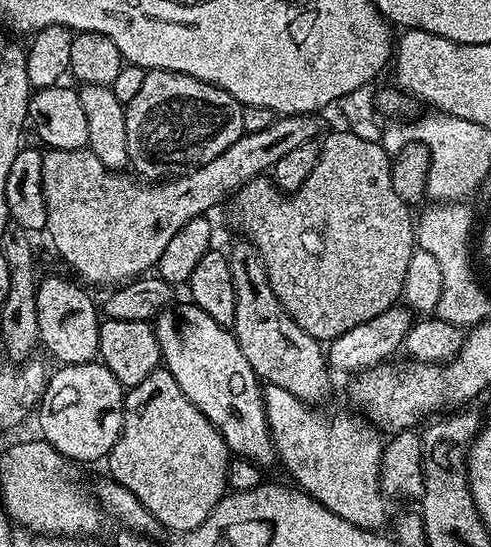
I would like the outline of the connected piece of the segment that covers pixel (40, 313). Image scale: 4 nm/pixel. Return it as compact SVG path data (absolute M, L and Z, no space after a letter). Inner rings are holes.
M50 275L38 283L36 293L36 321L40 321L38 338L41 346L59 364L80 365L93 363L98 359L98 324L100 322L100 307L94 304L94 299L85 291L85 286L79 285L73 278L65 279L62 275Z

